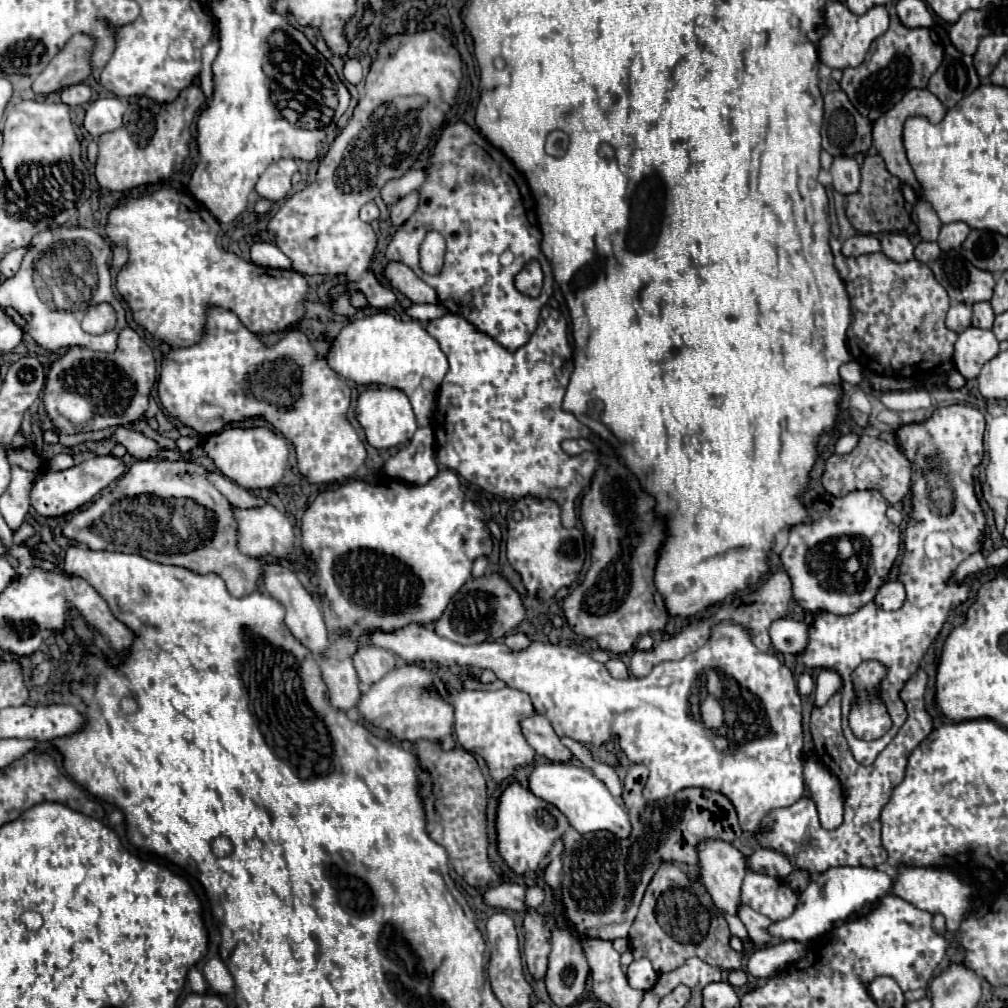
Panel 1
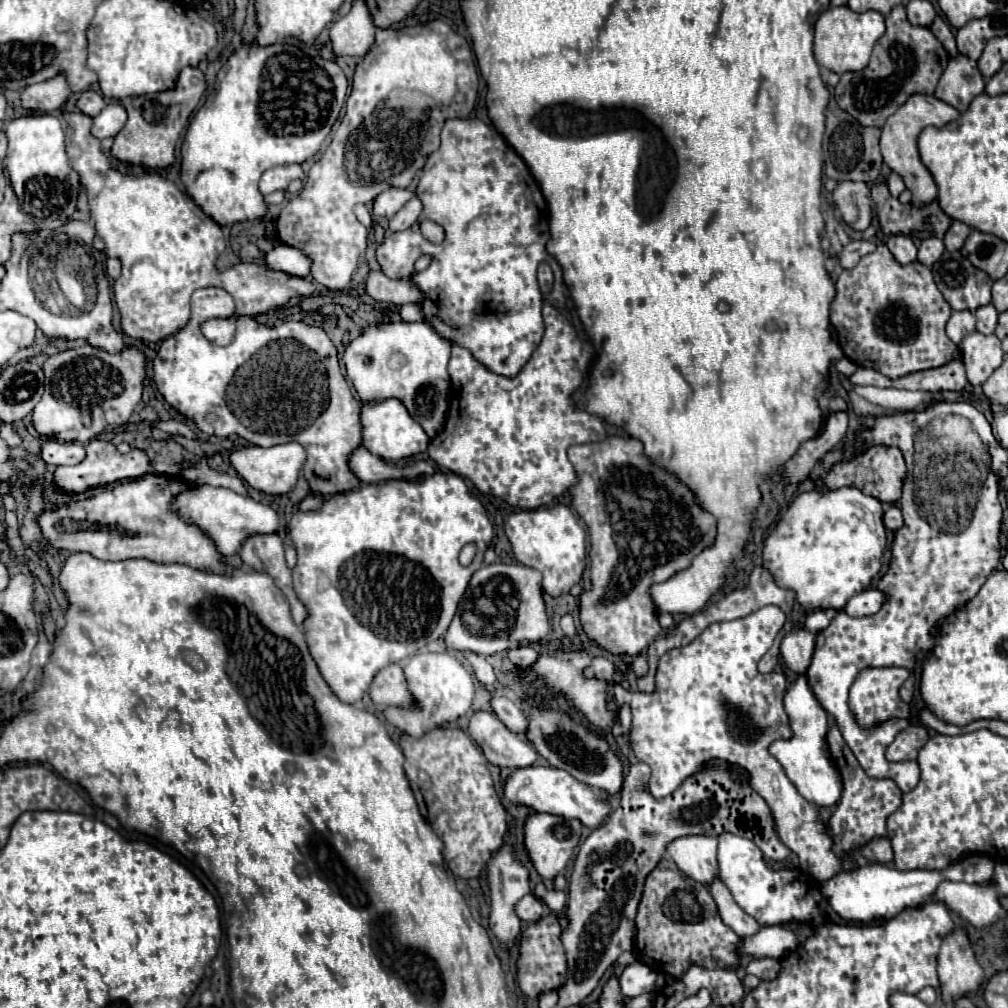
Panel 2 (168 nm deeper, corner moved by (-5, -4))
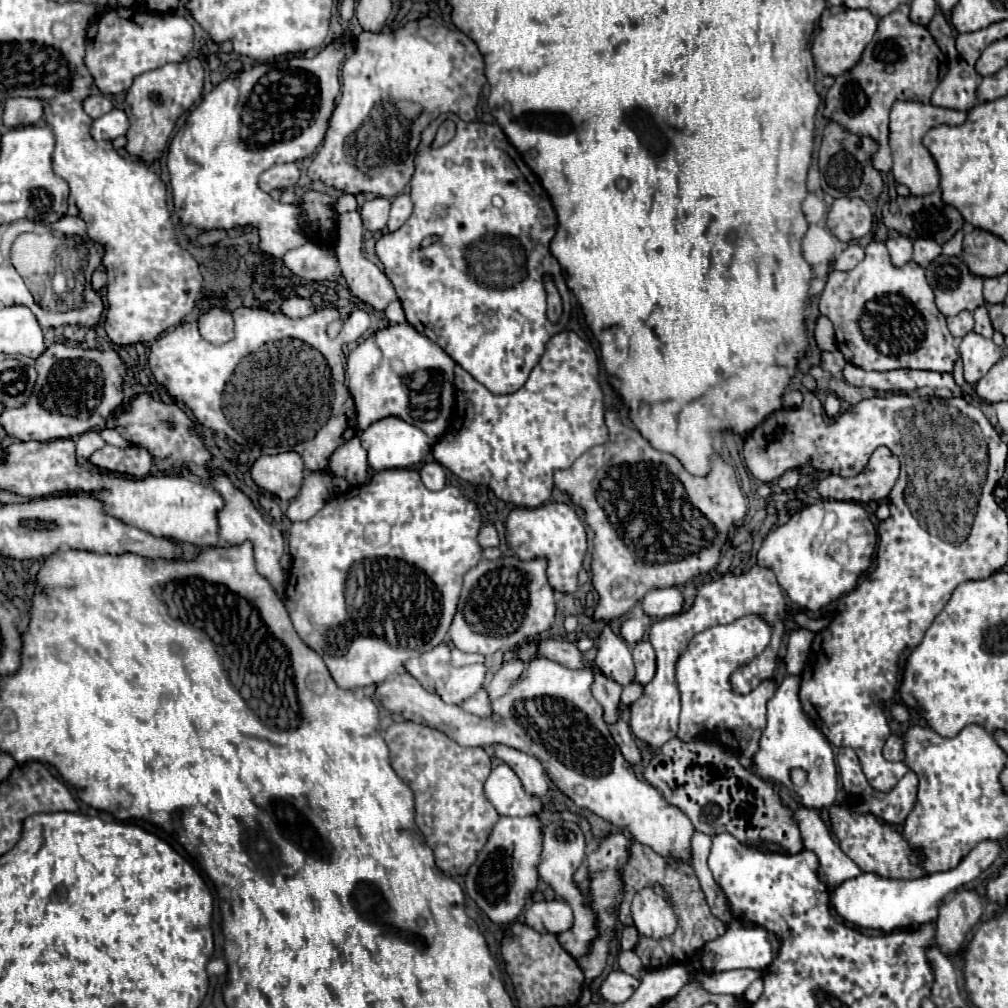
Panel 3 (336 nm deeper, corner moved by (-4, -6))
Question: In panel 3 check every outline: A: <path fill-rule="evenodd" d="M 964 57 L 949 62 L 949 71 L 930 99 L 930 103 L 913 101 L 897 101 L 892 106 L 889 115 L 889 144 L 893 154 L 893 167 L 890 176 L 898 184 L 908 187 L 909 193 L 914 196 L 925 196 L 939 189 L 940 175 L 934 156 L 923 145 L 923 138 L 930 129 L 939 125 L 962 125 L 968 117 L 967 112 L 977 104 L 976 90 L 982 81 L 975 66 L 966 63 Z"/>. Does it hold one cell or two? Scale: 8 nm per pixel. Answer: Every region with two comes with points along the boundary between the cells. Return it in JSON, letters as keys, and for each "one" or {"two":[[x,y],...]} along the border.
{"A":{"two":[[929,103],[948,108],[966,112]]}}

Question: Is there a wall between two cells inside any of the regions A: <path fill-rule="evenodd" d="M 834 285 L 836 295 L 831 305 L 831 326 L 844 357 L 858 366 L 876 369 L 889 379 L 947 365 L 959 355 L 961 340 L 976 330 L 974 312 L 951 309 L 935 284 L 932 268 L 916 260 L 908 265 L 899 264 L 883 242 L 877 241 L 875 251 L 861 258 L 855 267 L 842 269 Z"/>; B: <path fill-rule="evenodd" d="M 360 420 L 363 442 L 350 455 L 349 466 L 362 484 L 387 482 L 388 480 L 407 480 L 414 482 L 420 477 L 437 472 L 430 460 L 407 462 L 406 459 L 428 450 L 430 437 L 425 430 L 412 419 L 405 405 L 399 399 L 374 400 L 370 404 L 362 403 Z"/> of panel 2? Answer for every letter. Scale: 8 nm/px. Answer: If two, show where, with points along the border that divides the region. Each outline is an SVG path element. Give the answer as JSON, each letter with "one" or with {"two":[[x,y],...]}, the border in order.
{"A":{"two":[[953,310],[945,323],[945,333],[957,344]]},"B":{"two":[[362,446],[372,454],[376,454],[387,461],[405,461]]}}

